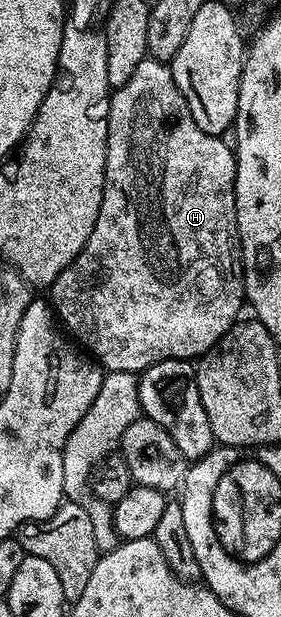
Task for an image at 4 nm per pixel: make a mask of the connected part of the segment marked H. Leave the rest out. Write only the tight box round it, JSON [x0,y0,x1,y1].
[51,56,247,375]

